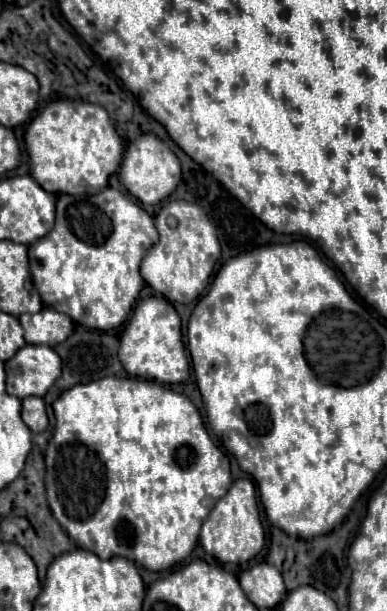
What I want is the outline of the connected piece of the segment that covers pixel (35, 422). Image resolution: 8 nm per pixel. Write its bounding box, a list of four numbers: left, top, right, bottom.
[22,397,48,433]

